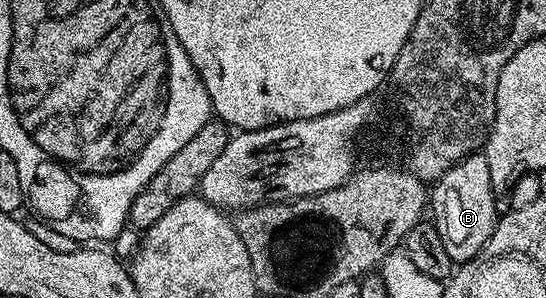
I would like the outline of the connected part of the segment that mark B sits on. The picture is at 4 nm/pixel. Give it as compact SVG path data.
M484 153L467 155L447 171L430 191L430 215L450 253L453 264L463 265L470 262L486 245L494 233L498 210L496 211L496 191L492 188L494 176L490 173L488 156Z

